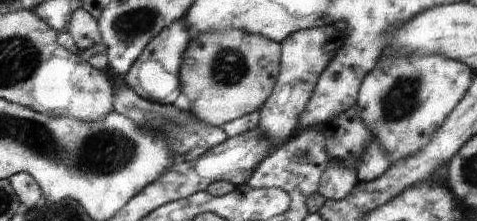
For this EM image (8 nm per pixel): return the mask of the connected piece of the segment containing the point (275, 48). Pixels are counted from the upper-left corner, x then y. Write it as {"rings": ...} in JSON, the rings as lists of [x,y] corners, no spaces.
{"rings":[[[238,30],[198,34],[187,46],[186,59],[181,67],[181,88],[186,97],[184,107],[204,123],[218,127],[243,115],[258,112],[273,93],[278,67],[281,67],[280,43],[276,40]]]}

